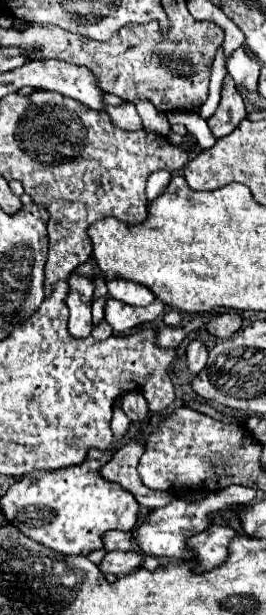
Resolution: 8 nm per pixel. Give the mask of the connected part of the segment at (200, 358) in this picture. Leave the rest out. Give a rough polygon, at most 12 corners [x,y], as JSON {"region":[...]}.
{"region":[[198,339],[186,347],[188,371],[204,369],[208,351]]}

